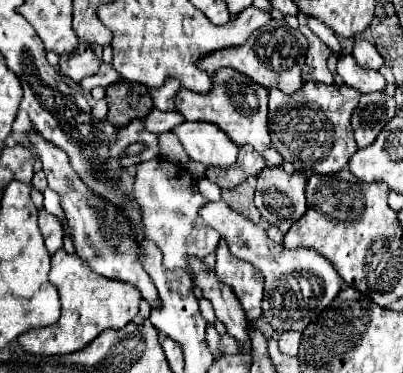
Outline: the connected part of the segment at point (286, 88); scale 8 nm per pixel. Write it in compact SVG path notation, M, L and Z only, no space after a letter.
M281 25L275 29L259 29L257 33L253 33L253 37L249 37L249 41L245 45L221 49L217 53L211 53L209 57L203 57L199 61L199 69L205 71L209 77L213 77L219 69L227 67L227 69L247 75L249 79L257 81L265 89L275 87L287 95L293 95L303 85L301 67L305 63L307 49L309 49L309 43L299 29L291 29L289 25Z

